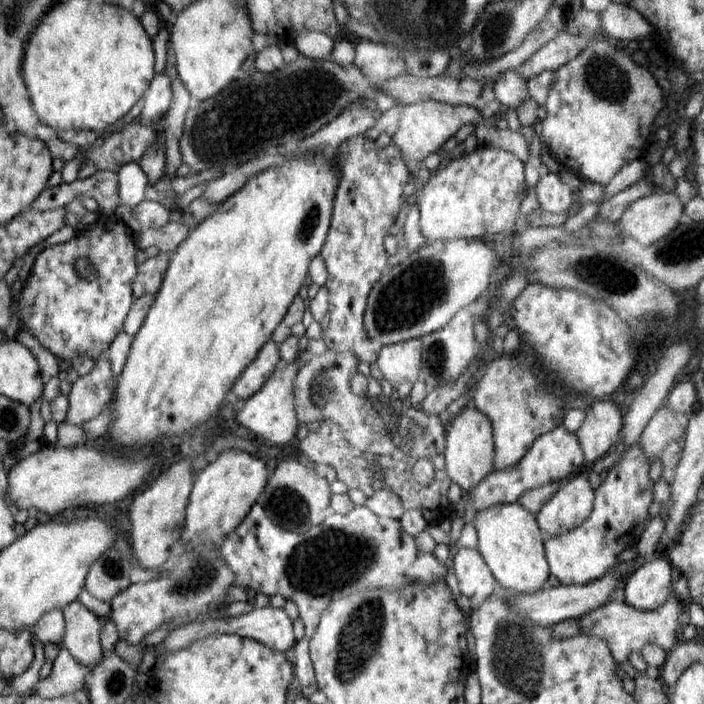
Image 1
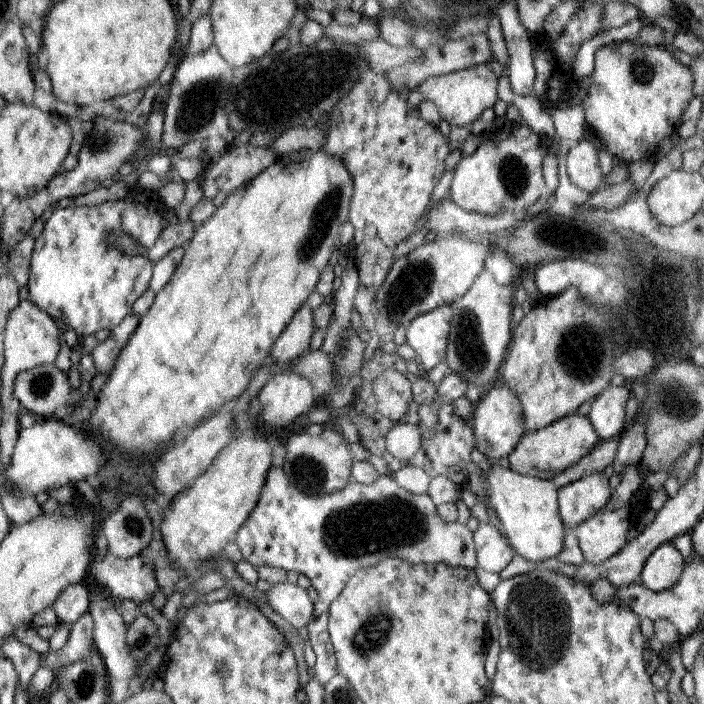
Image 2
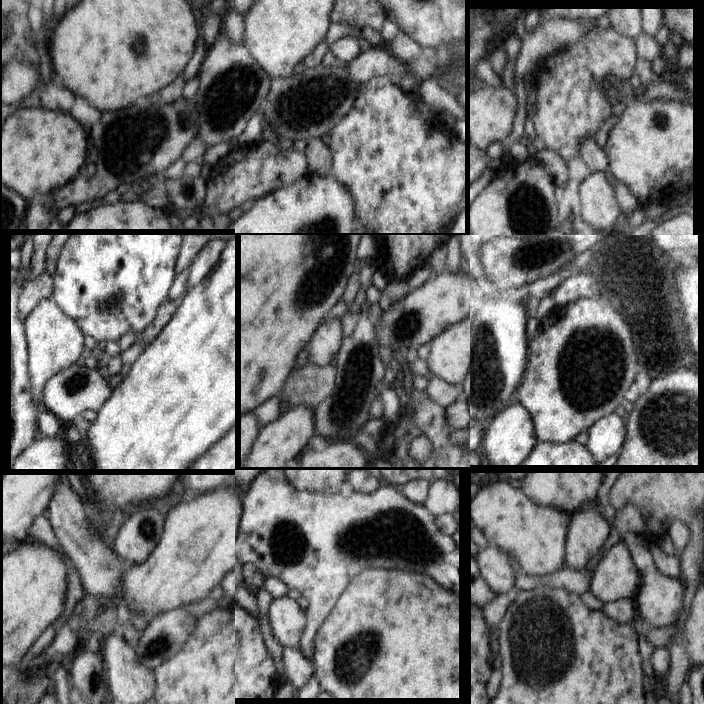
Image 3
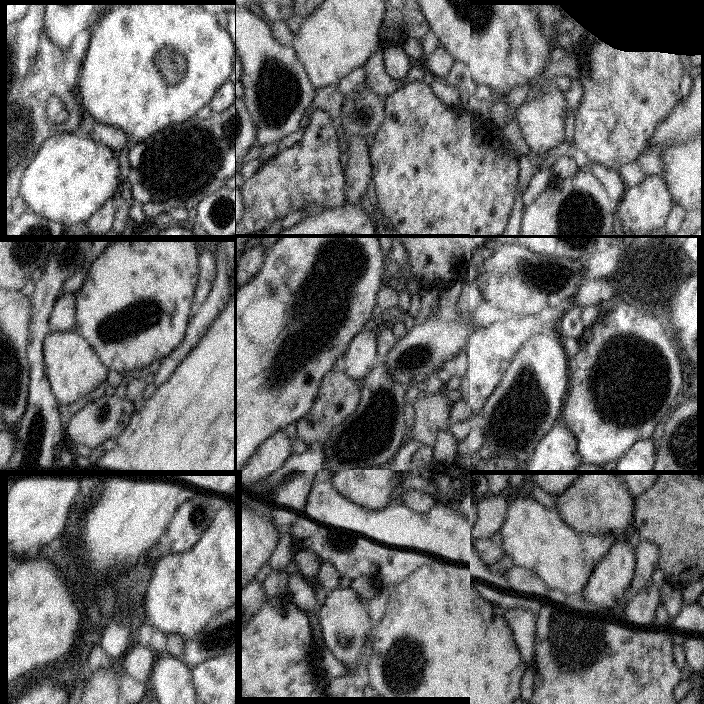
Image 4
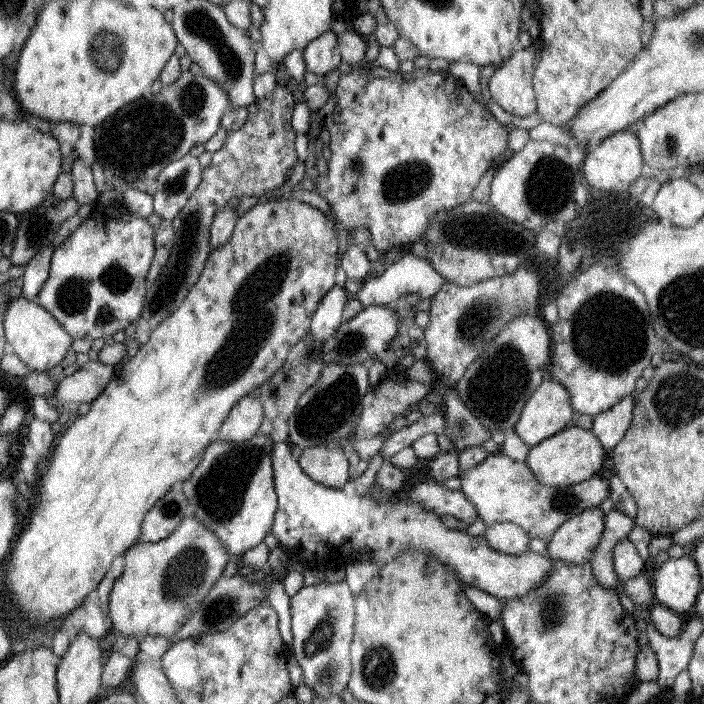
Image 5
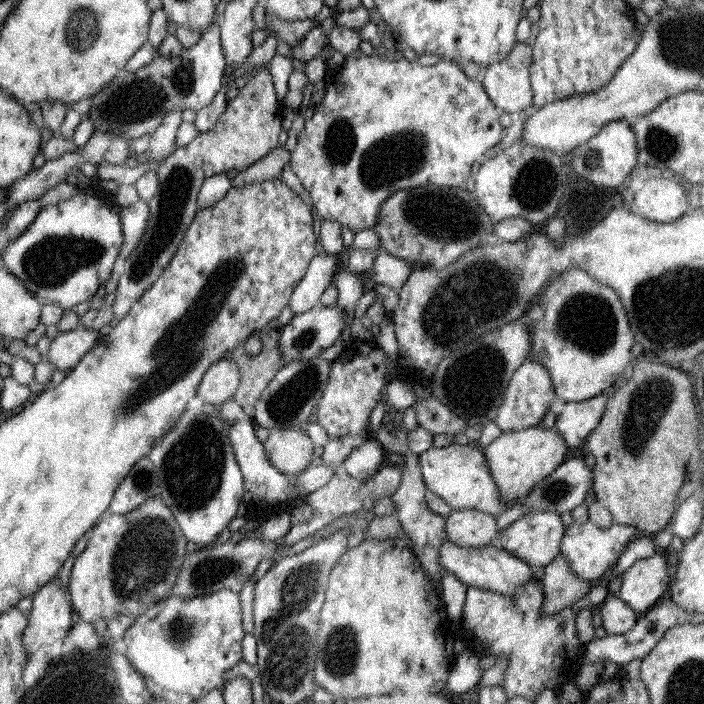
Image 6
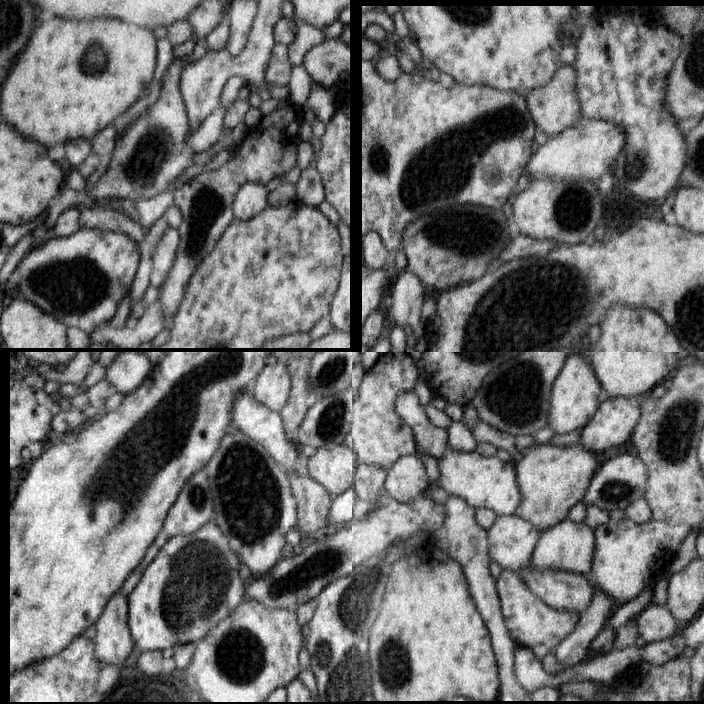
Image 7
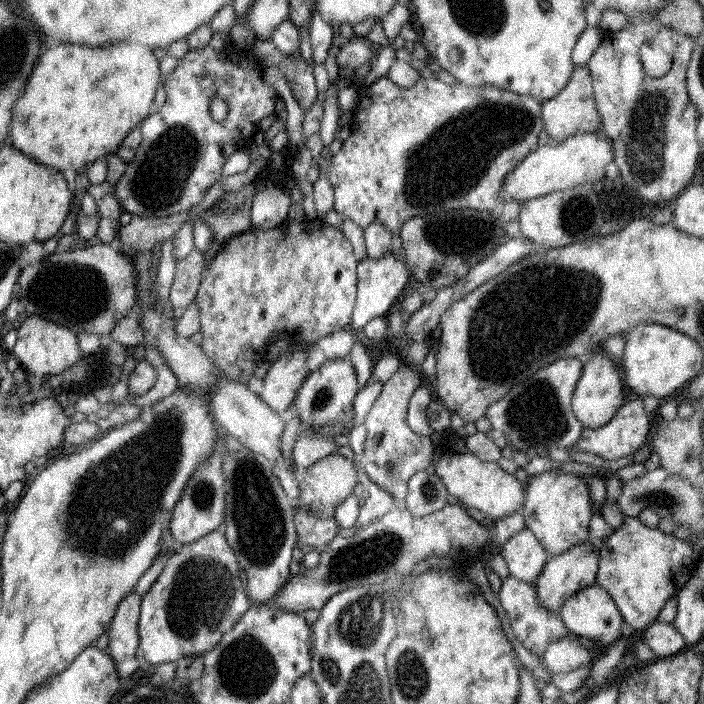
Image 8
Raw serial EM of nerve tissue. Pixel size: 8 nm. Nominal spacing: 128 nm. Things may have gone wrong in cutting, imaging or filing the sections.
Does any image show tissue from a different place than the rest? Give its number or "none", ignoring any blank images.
none

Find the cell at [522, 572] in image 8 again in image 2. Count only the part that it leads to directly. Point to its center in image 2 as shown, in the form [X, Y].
[494, 552]

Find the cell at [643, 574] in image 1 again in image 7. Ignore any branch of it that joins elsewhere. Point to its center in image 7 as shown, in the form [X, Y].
[689, 589]

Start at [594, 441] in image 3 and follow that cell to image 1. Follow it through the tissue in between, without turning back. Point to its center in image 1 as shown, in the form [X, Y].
[598, 436]

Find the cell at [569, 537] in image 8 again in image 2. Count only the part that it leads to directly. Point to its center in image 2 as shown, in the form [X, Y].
[541, 454]

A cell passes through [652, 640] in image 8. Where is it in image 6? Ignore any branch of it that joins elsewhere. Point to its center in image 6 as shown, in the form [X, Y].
[618, 618]

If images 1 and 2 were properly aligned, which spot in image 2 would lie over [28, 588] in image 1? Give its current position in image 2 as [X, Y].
[42, 553]

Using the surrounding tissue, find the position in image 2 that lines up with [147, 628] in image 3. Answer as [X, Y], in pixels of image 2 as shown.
[148, 616]

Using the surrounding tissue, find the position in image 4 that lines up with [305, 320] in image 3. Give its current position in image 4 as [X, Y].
[330, 338]

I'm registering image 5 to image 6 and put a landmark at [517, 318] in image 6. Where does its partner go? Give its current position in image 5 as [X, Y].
[547, 328]

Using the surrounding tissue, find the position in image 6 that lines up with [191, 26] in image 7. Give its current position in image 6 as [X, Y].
[177, 6]

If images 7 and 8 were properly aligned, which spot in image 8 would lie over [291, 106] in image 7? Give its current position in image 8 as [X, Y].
[304, 120]

